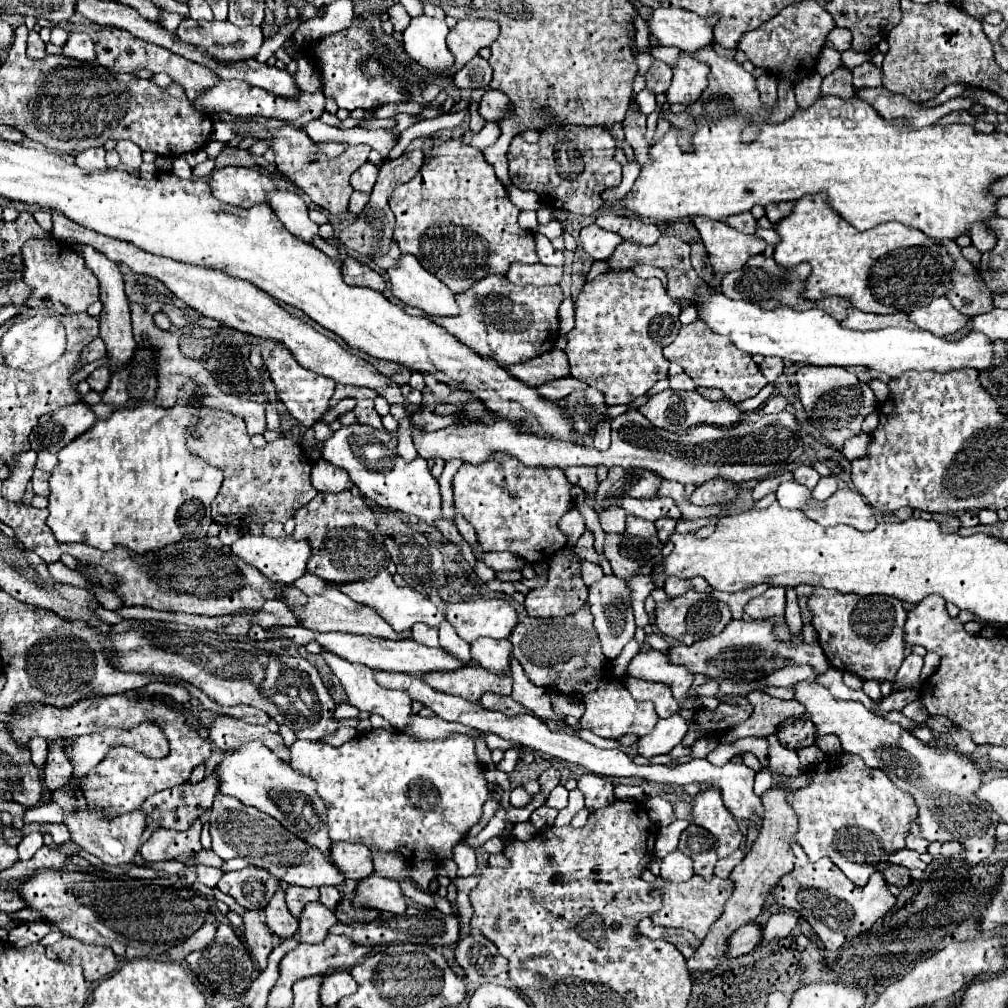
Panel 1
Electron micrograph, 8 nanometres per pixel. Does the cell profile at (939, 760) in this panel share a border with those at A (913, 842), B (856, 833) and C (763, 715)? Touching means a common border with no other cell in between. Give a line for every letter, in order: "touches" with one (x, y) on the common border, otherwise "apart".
A: touches (920, 833)
B: touches (886, 776)
C: touches (801, 705)

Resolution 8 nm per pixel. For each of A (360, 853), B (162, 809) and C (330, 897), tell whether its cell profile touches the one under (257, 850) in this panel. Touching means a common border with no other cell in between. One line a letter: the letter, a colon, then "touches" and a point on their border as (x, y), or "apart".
A: touches (339, 867)
B: touches (213, 801)
C: touches (328, 885)

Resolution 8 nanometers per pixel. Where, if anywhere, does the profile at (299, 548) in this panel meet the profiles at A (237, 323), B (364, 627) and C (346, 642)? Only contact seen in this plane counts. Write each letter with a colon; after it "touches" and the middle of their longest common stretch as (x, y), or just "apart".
A: apart
B: touches (291, 582)
C: apart

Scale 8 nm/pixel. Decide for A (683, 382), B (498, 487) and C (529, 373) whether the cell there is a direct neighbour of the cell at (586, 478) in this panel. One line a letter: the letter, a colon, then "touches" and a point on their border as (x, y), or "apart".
A: apart
B: touches (568, 479)
C: apart

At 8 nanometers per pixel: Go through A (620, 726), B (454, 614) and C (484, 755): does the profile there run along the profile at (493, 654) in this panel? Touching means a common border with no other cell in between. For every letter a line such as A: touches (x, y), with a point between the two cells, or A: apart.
A: touches (511, 646)
B: touches (489, 636)
C: apart

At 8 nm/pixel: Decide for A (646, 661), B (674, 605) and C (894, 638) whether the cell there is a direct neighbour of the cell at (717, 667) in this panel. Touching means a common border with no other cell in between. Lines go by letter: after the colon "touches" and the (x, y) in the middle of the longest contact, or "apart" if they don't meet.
A: touches (678, 664)
B: touches (703, 638)
C: touches (824, 653)

